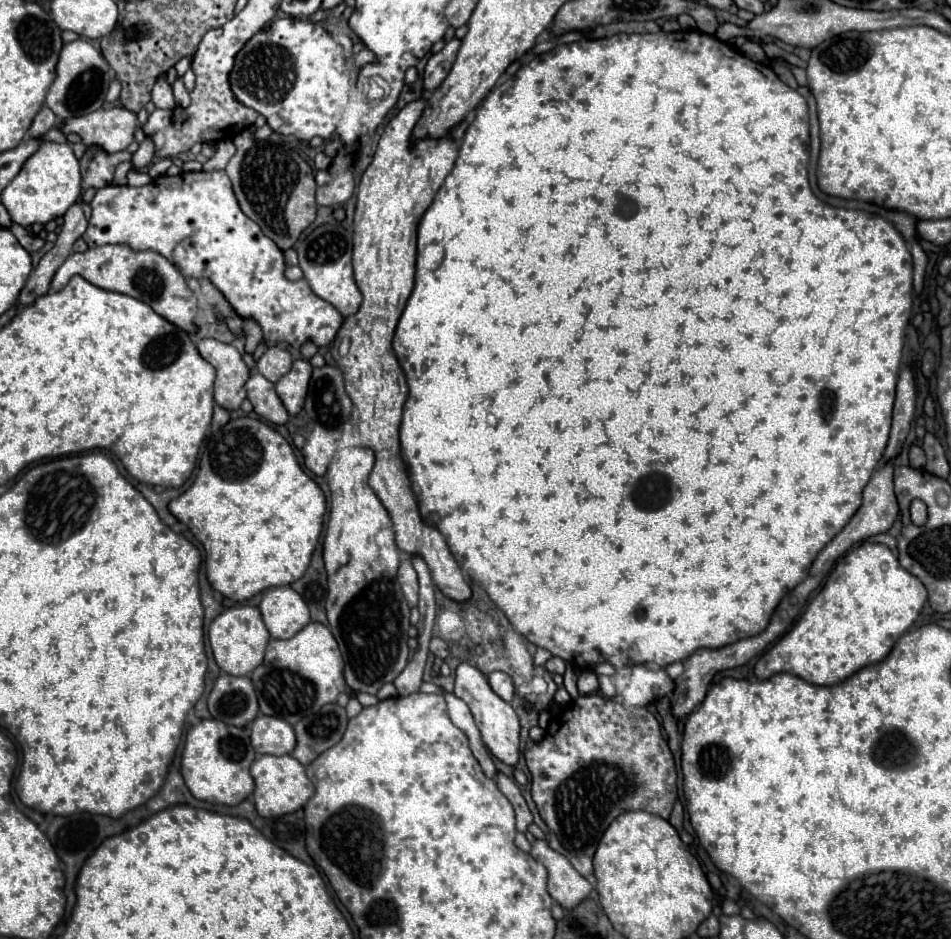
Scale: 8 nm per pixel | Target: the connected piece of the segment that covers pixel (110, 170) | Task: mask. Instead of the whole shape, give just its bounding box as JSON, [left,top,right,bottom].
[80,145,130,189]

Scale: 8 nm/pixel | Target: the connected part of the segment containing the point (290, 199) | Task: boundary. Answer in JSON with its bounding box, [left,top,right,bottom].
[226,127,316,249]

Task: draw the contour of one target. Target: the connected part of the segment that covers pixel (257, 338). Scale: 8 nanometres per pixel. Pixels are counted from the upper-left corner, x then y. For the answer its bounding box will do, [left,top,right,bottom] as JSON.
[242,317,262,353]

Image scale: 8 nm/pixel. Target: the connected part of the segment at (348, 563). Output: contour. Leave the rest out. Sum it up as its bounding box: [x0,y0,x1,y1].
[324,449,410,695]

